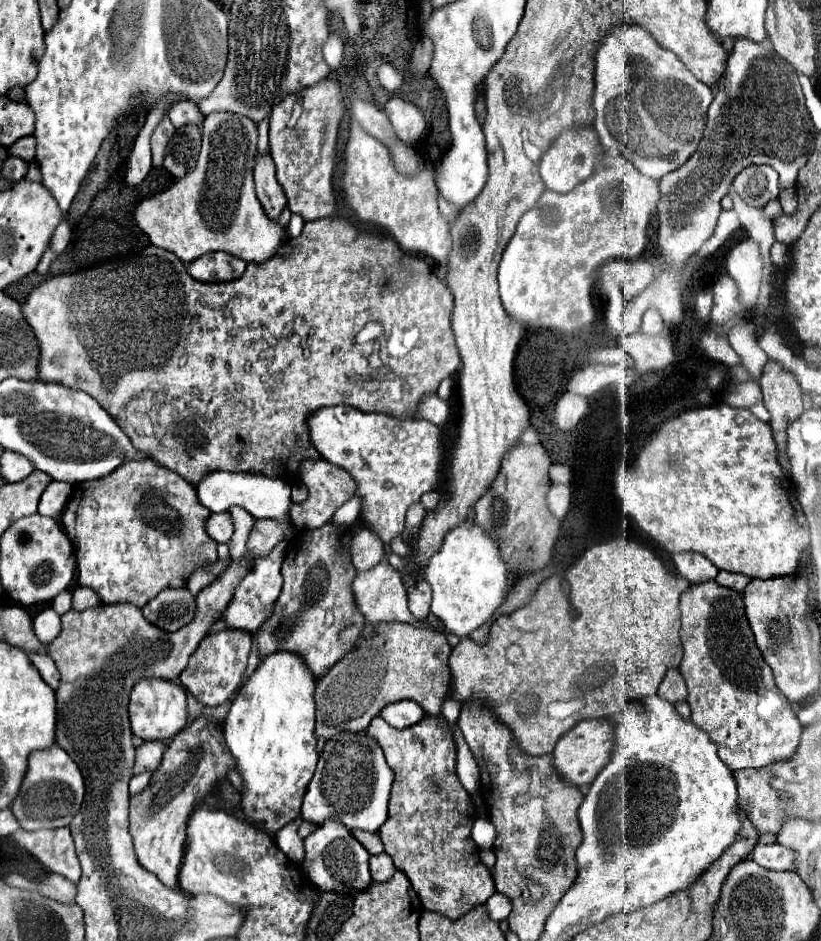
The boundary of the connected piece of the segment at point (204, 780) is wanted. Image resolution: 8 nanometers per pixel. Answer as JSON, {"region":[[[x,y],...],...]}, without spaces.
{"region":[[[199,717],[173,739],[161,765],[151,777],[151,785],[141,793],[131,795],[129,833],[133,837],[137,861],[173,891],[179,891],[177,873],[187,839],[187,815],[191,815],[191,807],[201,803],[217,781],[225,779],[229,767],[235,767],[235,763],[231,763],[231,755],[227,755],[227,747],[223,747],[221,727]]]}

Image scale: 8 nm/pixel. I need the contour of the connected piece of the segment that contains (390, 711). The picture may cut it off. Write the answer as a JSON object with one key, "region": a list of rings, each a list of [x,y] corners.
{"region":[[[397,701],[387,707],[383,707],[381,717],[395,729],[405,729],[415,723],[419,723],[425,717],[425,711],[419,707],[419,703],[413,701]]]}

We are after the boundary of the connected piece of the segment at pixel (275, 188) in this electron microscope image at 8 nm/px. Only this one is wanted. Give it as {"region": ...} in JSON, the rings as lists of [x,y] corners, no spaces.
{"region":[[[269,151],[259,155],[255,161],[255,189],[257,189],[257,199],[261,201],[265,213],[277,219],[283,207],[287,205],[287,201],[285,201],[283,187],[275,177],[275,163]]]}

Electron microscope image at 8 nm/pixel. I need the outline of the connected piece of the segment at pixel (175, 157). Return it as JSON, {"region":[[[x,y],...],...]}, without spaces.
{"region":[[[195,123],[183,125],[175,131],[175,135],[171,137],[171,141],[165,149],[163,167],[171,175],[181,179],[187,171],[191,171],[195,167],[199,149],[201,149],[201,127]]]}

